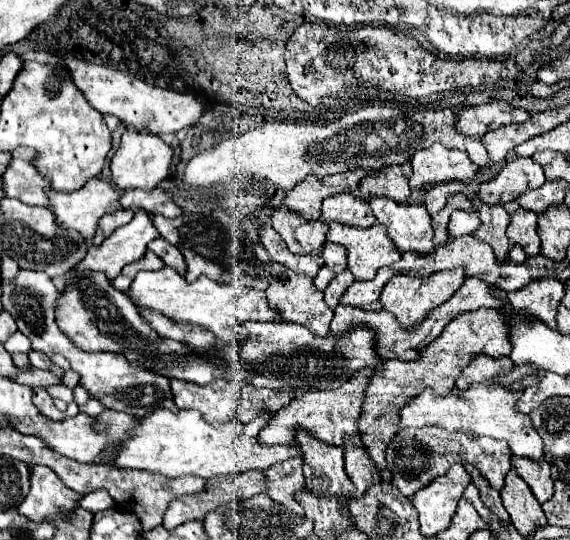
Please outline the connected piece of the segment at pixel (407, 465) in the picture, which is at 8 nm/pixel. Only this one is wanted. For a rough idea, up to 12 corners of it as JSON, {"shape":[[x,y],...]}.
{"shape":[[403,428],[387,448],[393,484],[411,498],[453,464],[501,490],[505,440]]}

